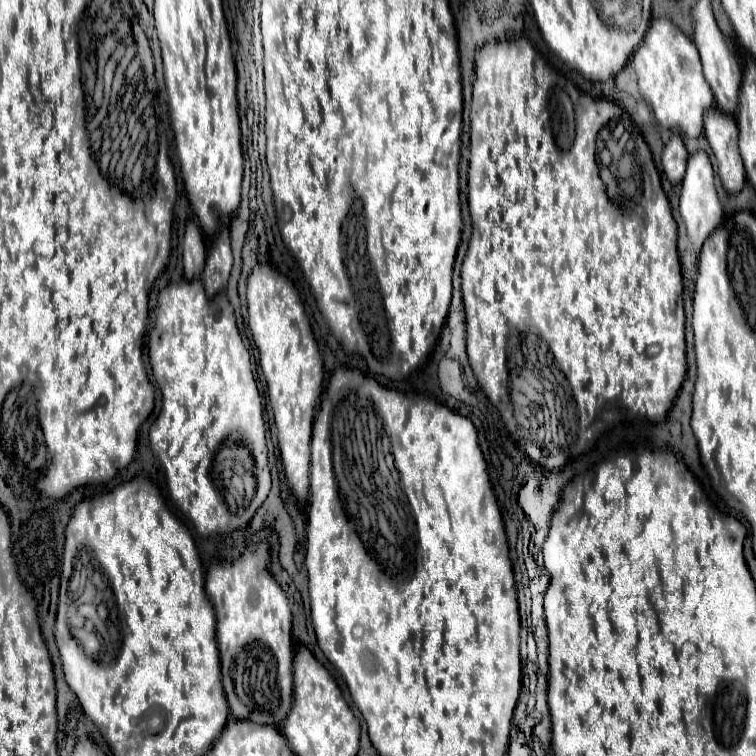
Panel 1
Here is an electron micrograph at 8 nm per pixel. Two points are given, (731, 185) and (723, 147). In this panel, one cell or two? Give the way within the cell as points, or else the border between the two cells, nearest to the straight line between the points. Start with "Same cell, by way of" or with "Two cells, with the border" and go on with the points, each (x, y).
Same cell, by way of (727, 178)

